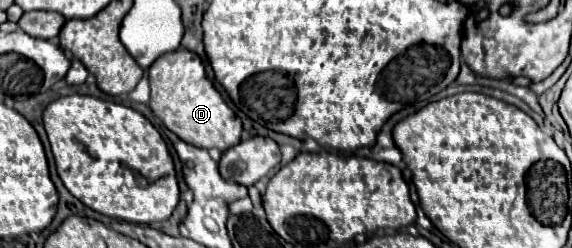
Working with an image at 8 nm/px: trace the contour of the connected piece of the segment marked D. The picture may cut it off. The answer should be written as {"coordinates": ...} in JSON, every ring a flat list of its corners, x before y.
{"coordinates":[[180,48,172,54,164,54,164,58,158,58,158,62,148,68,148,82,152,112,184,142,192,142,204,150,218,148,222,152,240,142,240,118,236,118,236,114,206,78,204,66,194,52]]}

